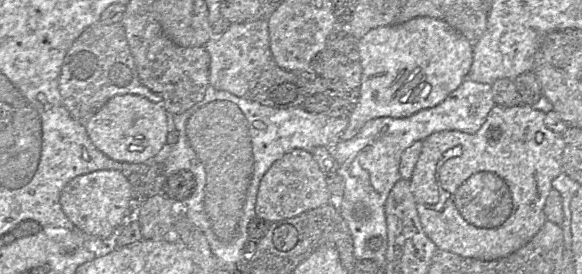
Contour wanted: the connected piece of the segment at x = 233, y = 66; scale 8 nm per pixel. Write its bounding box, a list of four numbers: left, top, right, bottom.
[204,19,276,97]

